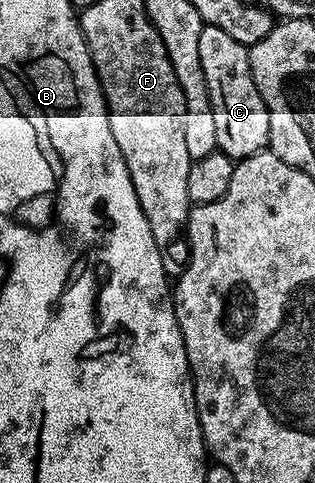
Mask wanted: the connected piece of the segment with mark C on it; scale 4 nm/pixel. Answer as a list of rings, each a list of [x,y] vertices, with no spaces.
[[[204,25],[199,34],[199,62],[203,62],[203,74],[207,78],[207,90],[211,98],[211,110],[215,114],[215,138],[217,147],[234,162],[246,160],[256,152],[266,151],[269,147],[269,111],[255,86],[255,78],[249,65],[249,48],[235,42],[219,26]]]

